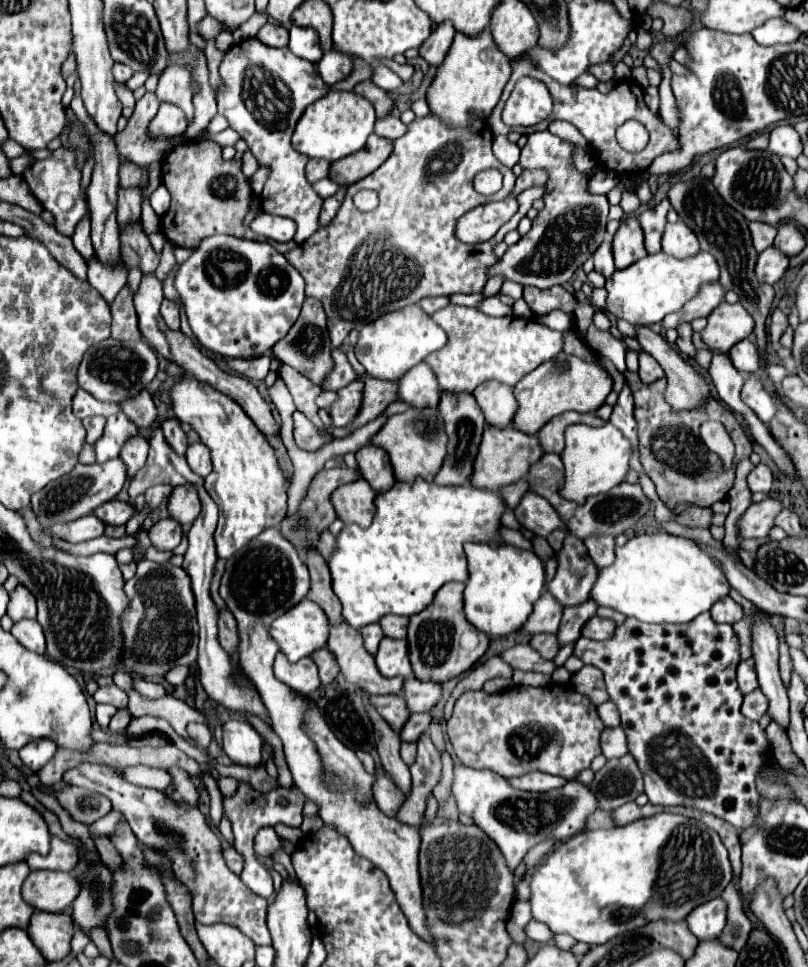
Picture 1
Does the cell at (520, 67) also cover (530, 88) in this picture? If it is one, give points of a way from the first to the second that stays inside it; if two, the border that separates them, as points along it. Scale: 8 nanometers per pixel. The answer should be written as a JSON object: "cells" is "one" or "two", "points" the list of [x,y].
{"cells":"two","points":[[517,126],[525,128],[535,126],[552,114],[553,97],[543,80],[528,76],[522,77],[515,84],[501,114]]}

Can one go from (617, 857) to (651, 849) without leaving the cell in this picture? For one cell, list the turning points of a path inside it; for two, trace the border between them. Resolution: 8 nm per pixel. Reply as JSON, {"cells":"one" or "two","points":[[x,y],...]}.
{"cells":"one","points":[[634,853]]}

